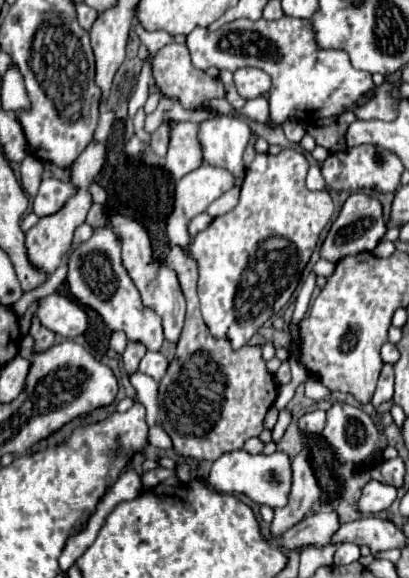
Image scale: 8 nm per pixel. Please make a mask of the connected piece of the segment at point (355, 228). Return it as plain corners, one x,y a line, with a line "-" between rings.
352,193
344,207
340,209
336,221
332,223
322,247
320,247
320,257
332,263
338,263
342,257
348,255
358,255
362,251
374,251
382,235
386,233
386,219
382,215
382,205
376,199
370,199
364,193

